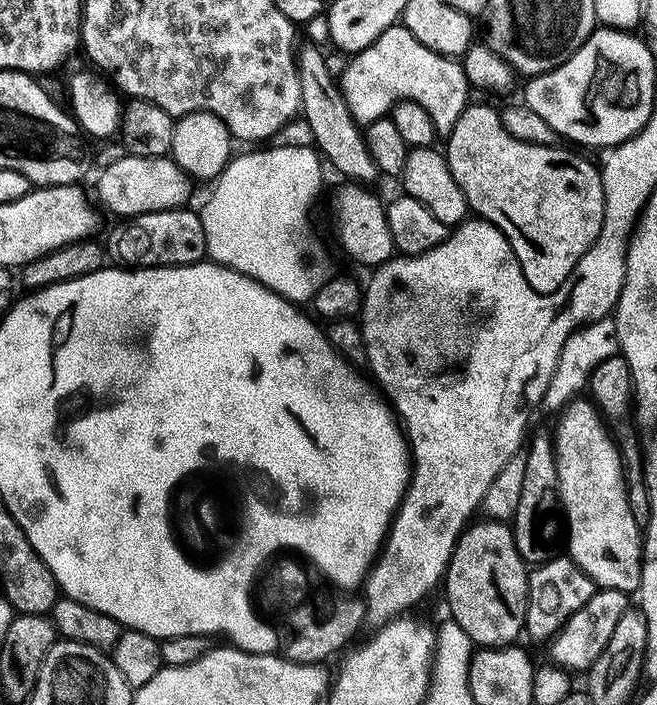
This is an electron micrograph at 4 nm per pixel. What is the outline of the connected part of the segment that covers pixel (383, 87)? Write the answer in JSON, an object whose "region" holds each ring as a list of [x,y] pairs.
{"region":[[[403,26],[386,30],[386,34],[382,34],[382,38],[374,42],[374,46],[359,53],[349,63],[348,69],[340,79],[340,87],[353,118],[362,128],[385,119],[397,104],[413,100],[426,110],[430,118],[434,118],[437,133],[447,138],[451,136],[454,126],[458,126],[458,118],[462,118],[462,114],[470,106],[470,99],[468,100],[470,85],[464,73],[463,63],[457,62],[450,56],[440,56],[434,50],[422,46],[422,42],[418,42],[418,38],[414,38],[414,34],[410,34],[410,30]]]}

